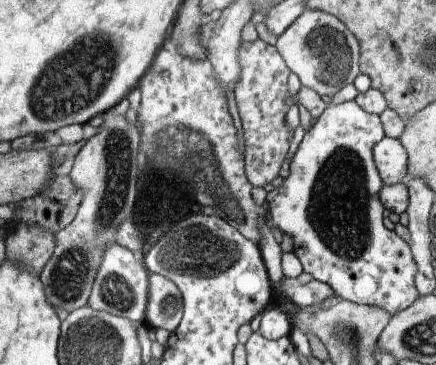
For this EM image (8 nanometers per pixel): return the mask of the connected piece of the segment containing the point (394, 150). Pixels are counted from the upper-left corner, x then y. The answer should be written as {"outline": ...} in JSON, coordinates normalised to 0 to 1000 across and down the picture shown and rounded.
{"outline":[[[888,373],[858,403],[860,447],[881,504],[913,504],[931,485],[933,427],[911,378]]]}

